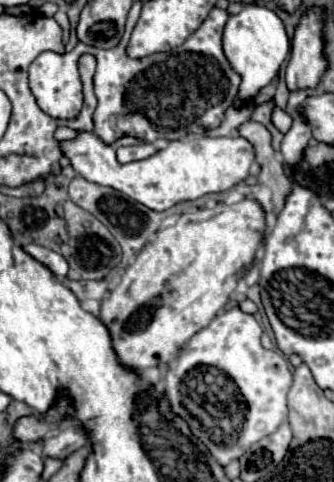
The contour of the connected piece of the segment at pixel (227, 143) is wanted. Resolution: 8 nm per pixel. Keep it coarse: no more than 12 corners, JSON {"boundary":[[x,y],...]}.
{"boundary":[[93,132],[59,144],[85,180],[151,210],[229,190],[255,160],[241,136],[187,136],[117,162]]}

